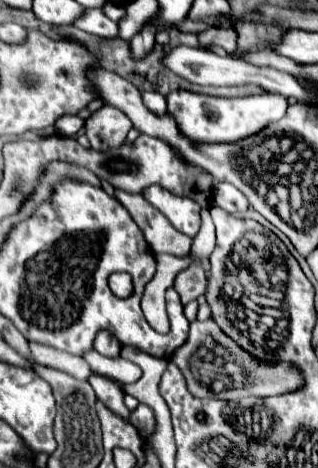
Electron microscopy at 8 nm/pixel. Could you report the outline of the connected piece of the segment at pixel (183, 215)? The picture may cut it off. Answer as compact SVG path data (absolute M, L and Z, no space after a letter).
M152 185L142 191L145 199L159 209L180 232L194 237L200 229L200 205L190 197L178 197L164 187Z

